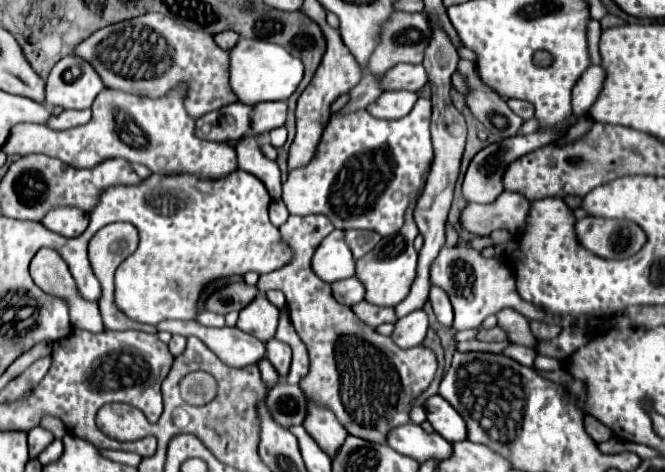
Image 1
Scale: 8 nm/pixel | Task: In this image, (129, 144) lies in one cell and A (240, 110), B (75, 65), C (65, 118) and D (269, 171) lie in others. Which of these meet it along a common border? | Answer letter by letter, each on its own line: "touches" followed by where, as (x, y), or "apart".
A: touches (204, 139)
B: touches (95, 97)
C: touches (70, 127)
D: touches (236, 157)

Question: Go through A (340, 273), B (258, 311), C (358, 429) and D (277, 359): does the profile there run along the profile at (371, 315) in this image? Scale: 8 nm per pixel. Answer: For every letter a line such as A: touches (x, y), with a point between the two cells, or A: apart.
A: apart
B: apart
C: touches (358, 317)
D: apart

